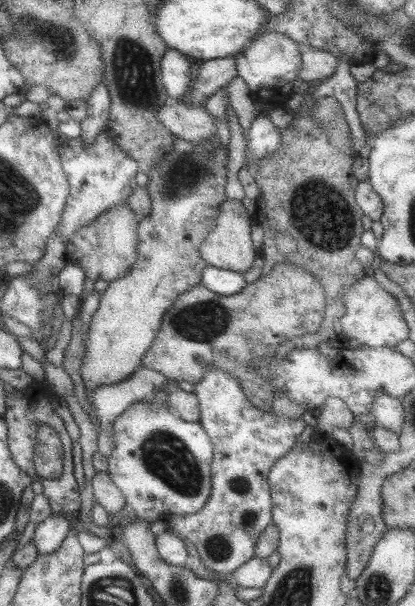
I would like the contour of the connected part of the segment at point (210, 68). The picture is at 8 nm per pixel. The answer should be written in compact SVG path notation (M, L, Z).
M241 51L227 57L204 60L190 84L189 93L182 101L191 107L203 106L205 99L211 93L215 93L219 87L224 87L233 76L237 75L235 60L239 54Z

